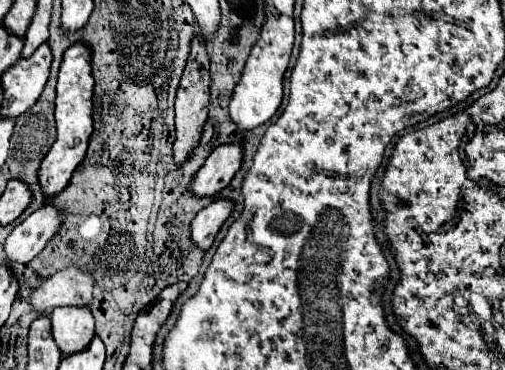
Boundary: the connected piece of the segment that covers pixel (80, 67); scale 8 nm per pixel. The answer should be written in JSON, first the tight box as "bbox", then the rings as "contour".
{"bbox":[39,40,95,196],"contour":[[[79,40],[65,50],[65,56],[59,68],[55,99],[57,137],[39,168],[41,188],[43,192],[47,192],[47,196],[61,192],[69,184],[73,170],[85,158],[89,136],[93,132],[93,86],[95,86],[95,80],[91,74],[91,48]]]}

